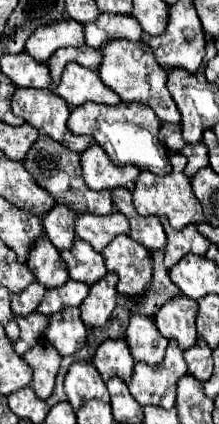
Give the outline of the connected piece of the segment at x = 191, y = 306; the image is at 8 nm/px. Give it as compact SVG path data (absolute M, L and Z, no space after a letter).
M178 296L174 300L168 300L158 310L158 316L154 316L154 322L164 338L176 340L182 350L188 350L190 346L194 346L198 338L196 324L194 324L196 312L198 312L196 300L190 300L188 296Z

